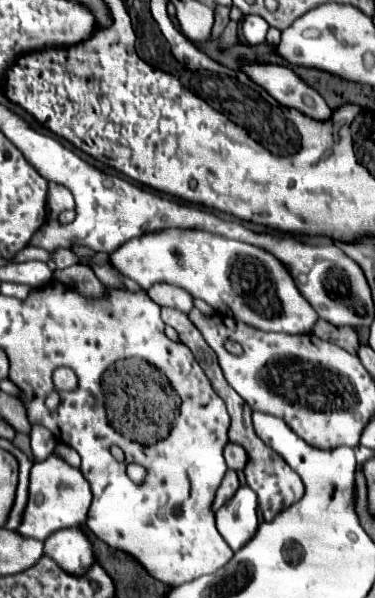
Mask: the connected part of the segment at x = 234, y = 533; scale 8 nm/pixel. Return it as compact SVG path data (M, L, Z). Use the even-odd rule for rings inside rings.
M244 487L236 491L236 495L216 511L216 529L232 551L244 547L258 529L256 493L246 491Z

